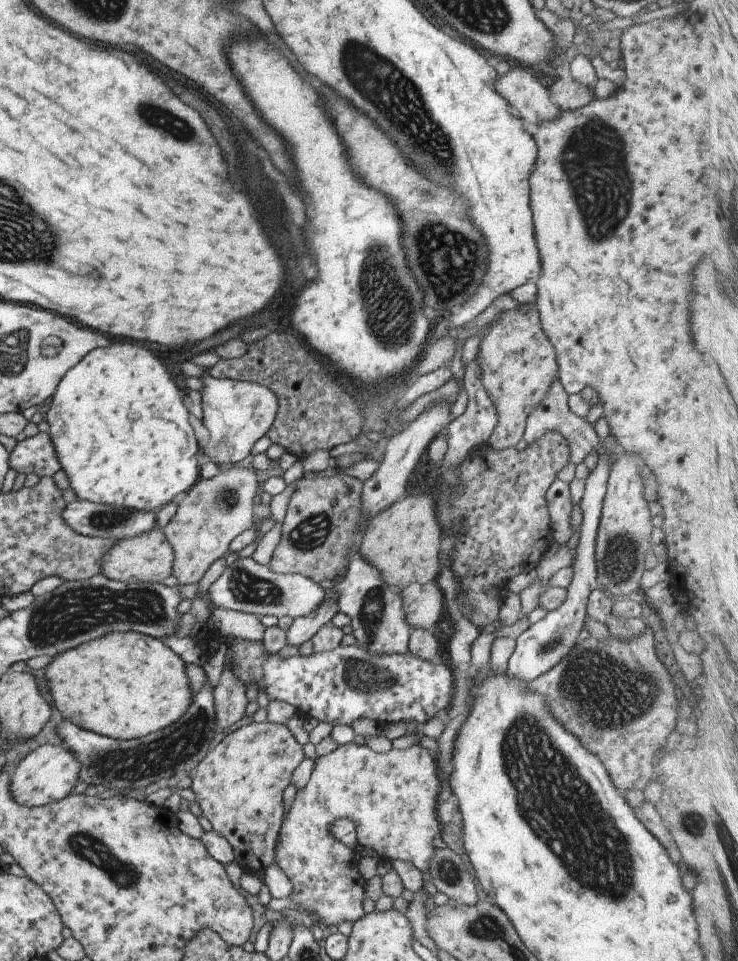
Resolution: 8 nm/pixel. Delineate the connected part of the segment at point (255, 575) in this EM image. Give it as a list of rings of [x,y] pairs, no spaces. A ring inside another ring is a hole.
[[[248,552],[238,557],[229,566],[226,566],[221,576],[210,585],[208,591],[217,608],[251,613],[258,618],[263,615],[276,616],[278,619],[289,616],[294,620],[310,615],[315,609],[320,608],[321,604],[324,605],[327,596],[327,590],[312,582],[310,578],[306,578],[301,574],[276,574],[270,570],[268,565],[256,563]]]

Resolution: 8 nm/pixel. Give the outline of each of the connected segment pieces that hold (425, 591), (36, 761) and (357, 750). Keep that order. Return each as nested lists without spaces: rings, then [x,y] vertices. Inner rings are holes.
[[[436,581],[414,582],[400,592],[408,623],[413,628],[433,630],[442,616],[445,598]]]
[[[46,744],[30,752],[11,777],[10,791],[14,800],[26,807],[40,807],[67,798],[79,782],[81,763],[66,747]]]
[[[310,742],[303,747],[303,752],[305,758],[313,761],[313,770],[310,781],[301,792],[297,792],[290,812],[284,816],[278,834],[280,841],[277,843],[276,840],[275,848],[278,866],[284,870],[294,886],[295,891],[289,897],[302,906],[309,907],[309,915],[328,925],[338,926],[347,920],[355,922],[365,916],[362,898],[366,882],[359,872],[362,848],[377,853],[380,859],[408,862],[422,873],[430,873],[432,858],[438,850],[434,846],[434,839],[440,837],[442,830],[437,816],[441,779],[436,754],[420,745],[408,749],[392,748],[390,752],[380,754],[366,745],[347,743],[338,746],[326,756],[317,756],[315,745]],[[339,819],[349,819],[355,825],[360,849],[348,849],[329,834],[329,827]]]

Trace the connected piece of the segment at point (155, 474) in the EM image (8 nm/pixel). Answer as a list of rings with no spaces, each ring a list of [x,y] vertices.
[[[114,342],[108,348],[96,348],[94,352],[88,352],[66,376],[60,380],[56,392],[50,402],[47,422],[50,425],[50,439],[52,440],[59,464],[66,472],[70,480],[70,487],[74,489],[78,500],[91,501],[92,503],[103,503],[108,505],[119,505],[125,508],[138,509],[139,511],[158,511],[172,500],[182,497],[189,488],[192,488],[200,478],[198,468],[198,440],[196,434],[190,425],[188,410],[184,406],[184,400],[180,396],[180,390],[170,376],[168,368],[146,348],[130,344],[130,342]]]

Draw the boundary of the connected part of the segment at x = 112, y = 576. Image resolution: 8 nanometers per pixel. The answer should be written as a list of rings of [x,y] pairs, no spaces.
[[[161,529],[144,532],[130,539],[121,539],[104,556],[102,575],[109,580],[122,583],[162,583],[172,575],[174,566],[174,548],[166,540]]]

